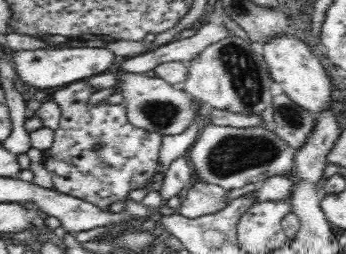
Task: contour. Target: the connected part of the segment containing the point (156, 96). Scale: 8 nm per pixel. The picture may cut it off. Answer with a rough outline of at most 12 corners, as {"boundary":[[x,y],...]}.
{"boundary":[[120,73],[135,128],[181,134],[199,113],[183,88]]}

